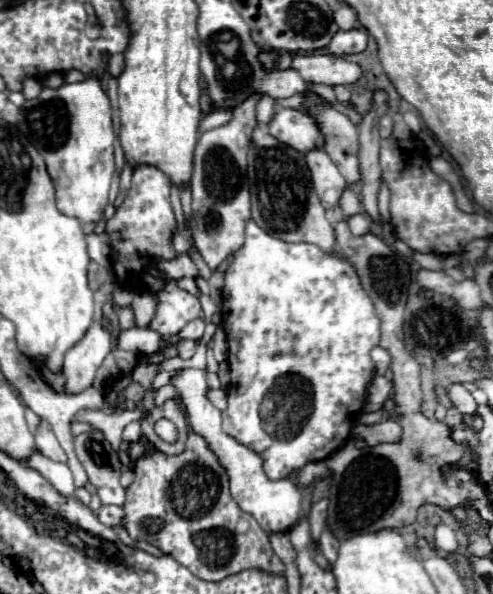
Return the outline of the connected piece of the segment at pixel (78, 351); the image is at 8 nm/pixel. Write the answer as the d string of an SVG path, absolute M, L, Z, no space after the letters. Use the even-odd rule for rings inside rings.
M102 320L92 324L88 334L72 350L68 350L64 358L66 392L78 394L92 386L96 370L112 350L114 336L110 328Z

